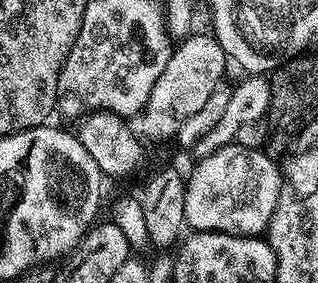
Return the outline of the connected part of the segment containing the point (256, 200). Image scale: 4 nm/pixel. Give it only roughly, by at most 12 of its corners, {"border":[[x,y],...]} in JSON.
{"border":[[231,143],[185,178],[194,231],[262,235],[284,178]]}

